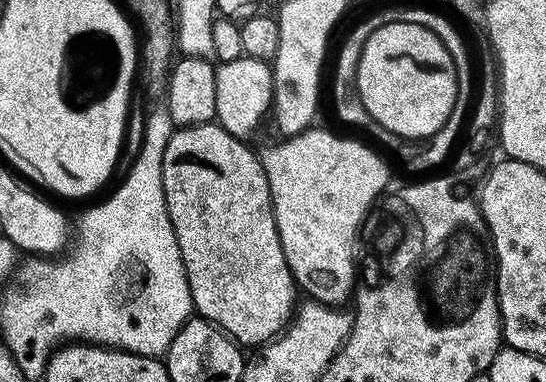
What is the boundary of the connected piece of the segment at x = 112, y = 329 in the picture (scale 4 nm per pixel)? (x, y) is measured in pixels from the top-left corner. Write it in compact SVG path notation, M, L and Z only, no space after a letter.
M118 184L114 190L105 202L90 207L81 216L77 226L75 223L74 241L67 253L60 258L64 266L40 266L40 346L48 346L51 350L55 350L65 340L75 340L80 344L95 344L114 350L129 350L132 354L164 356L167 355L174 336L178 336L182 324L194 314L190 284L178 248L176 229L172 226L170 212L166 208L166 192L162 186L126 186L126 184Z

